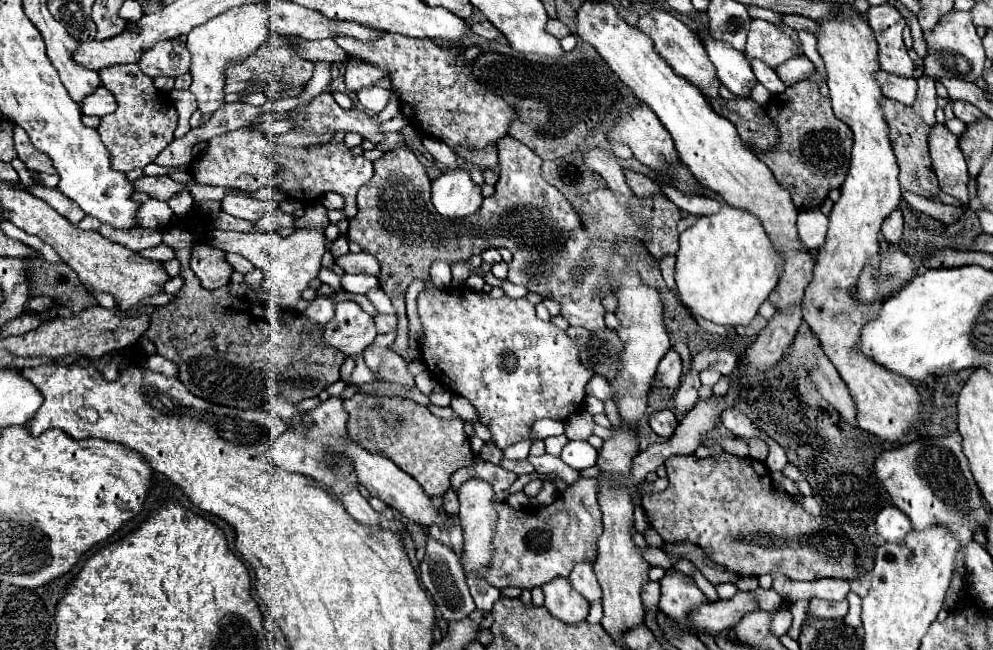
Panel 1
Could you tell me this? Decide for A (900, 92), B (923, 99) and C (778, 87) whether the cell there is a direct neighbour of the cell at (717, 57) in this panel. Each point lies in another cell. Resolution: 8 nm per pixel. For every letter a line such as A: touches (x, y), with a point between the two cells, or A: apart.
A: apart
B: apart
C: touches (753, 72)

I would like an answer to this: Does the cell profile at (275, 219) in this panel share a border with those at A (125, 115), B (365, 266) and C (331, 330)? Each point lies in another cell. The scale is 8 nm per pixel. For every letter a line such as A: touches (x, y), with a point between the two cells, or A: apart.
A: apart
B: apart
C: apart

